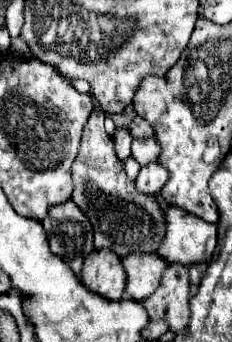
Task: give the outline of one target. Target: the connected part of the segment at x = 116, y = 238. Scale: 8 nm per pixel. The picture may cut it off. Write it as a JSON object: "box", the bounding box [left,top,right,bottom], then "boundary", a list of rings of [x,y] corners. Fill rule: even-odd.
{"box":[72,107,164,257],"boundary":[[[94,107],[84,127],[80,153],[76,155],[72,165],[72,201],[90,219],[96,249],[108,247],[118,257],[124,257],[134,251],[154,253],[164,237],[164,211],[152,195],[138,193],[134,181],[126,177],[124,165],[118,161],[114,153],[112,137],[108,137],[104,131],[104,119],[104,111],[100,107]]]}

